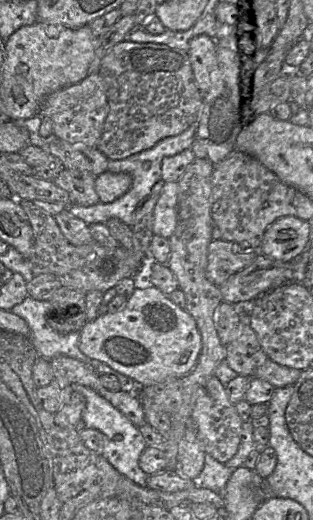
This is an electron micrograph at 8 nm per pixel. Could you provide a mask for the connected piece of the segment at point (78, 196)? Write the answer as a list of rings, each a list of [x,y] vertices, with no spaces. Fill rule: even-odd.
[[[64,168],[53,182],[68,192],[72,205],[91,206],[100,202],[95,180],[90,172]]]

